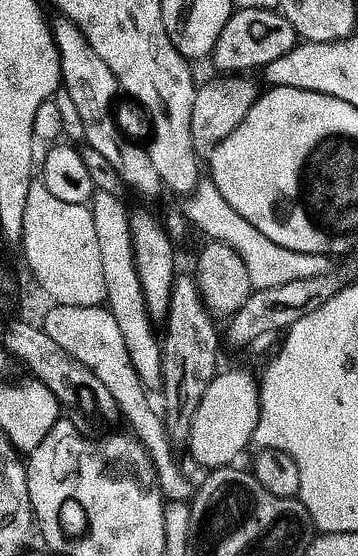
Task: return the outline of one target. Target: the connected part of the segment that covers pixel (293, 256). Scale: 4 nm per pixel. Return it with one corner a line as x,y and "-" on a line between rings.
201,180
187,201
188,206
183,206
182,212
195,228
197,225
205,233
205,238
226,243
234,247
238,255
242,255
242,263
246,263
246,271
250,271
253,290
282,287
283,284
314,279
330,273
329,258
290,251
286,247
278,247
278,243
273,243
271,239
266,239
266,235
262,235
262,231
258,231
254,223
242,219
242,215
238,215
238,211
234,211
234,207
226,203
226,195
218,191
215,181

